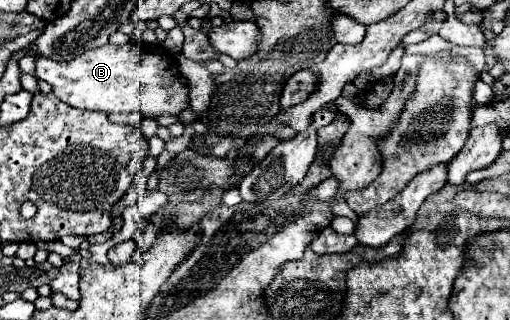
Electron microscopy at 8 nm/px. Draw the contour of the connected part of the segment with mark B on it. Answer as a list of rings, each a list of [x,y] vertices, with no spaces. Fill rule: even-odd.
[[[105,44],[99,46],[95,50],[87,50],[85,54],[69,60],[69,62],[57,62],[51,58],[43,58],[37,56],[35,60],[35,78],[37,80],[45,80],[47,84],[51,84],[53,94],[75,108],[81,110],[103,110],[103,112],[143,112],[147,116],[159,116],[159,114],[179,114],[187,104],[189,104],[189,92],[185,90],[185,86],[181,86],[179,76],[175,74],[175,70],[171,70],[171,65],[175,62],[169,62],[168,59],[157,60],[157,46],[149,46],[149,44],[123,44],[123,46],[115,46],[115,44]]]

